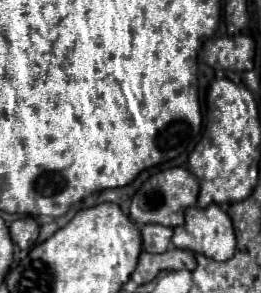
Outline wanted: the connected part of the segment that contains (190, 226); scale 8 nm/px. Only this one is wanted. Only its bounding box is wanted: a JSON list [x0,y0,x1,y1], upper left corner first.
[172,207,236,261]

